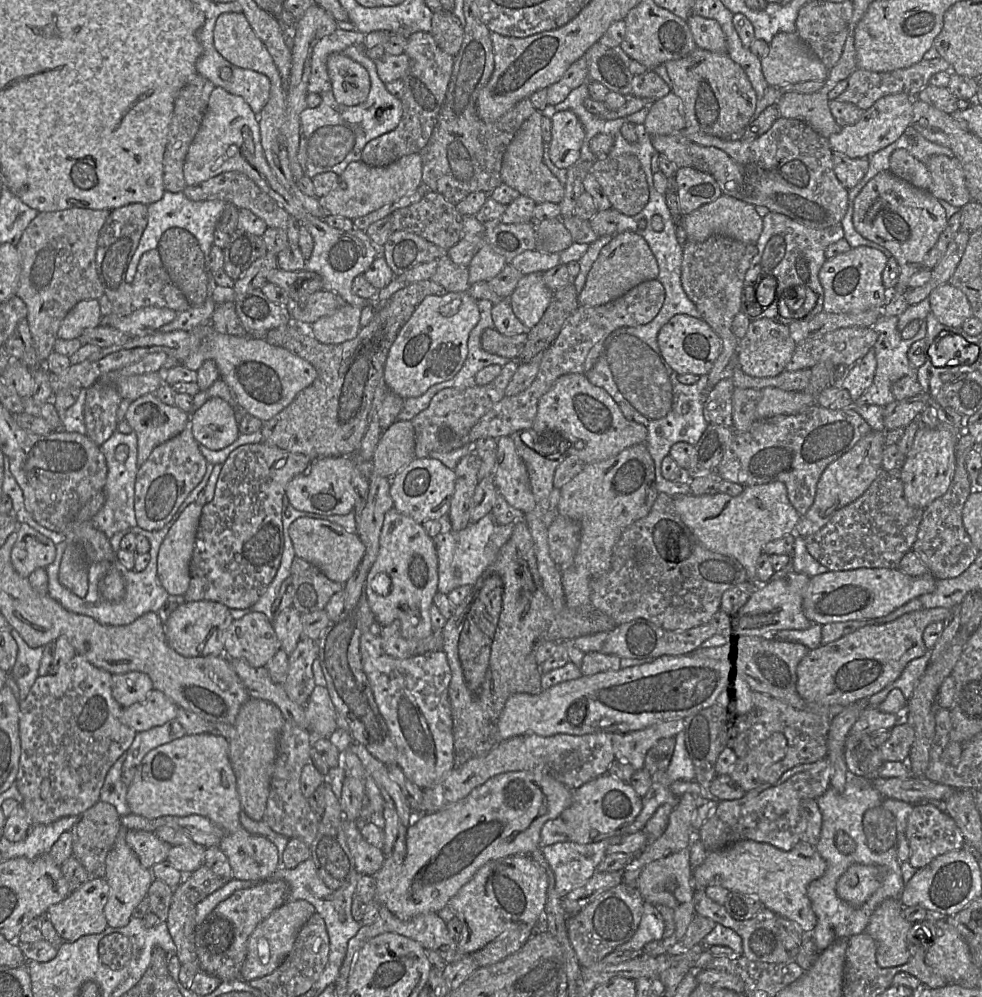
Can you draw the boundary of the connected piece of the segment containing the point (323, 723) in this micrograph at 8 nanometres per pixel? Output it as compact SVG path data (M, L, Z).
M315 686L305 706L305 715L314 738L329 738L338 729L337 711L326 687Z

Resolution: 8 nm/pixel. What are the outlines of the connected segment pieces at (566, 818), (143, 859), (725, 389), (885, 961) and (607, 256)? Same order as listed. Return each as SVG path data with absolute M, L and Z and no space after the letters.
M608 774L599 776L573 790L572 802L557 818L544 823L540 831L541 846L559 842L589 844L611 837L632 823L642 810L642 798L629 783Z
M128 830L126 842L138 857L144 868L151 869L154 865L167 860L172 847L152 832Z
M731 376L724 377L707 395L704 417L708 424L732 427L732 395L735 386Z
M886 899L874 911L865 930L877 944L876 960L881 968L903 965L911 957L907 944L907 934L912 927L912 923L903 917L903 908L904 906L900 899Z
M622 232L612 236L593 263L583 290L578 295L579 306L592 307L607 304L637 285L658 278L659 267L648 243L636 232Z

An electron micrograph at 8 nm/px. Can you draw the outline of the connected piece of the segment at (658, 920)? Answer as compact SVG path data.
M645 902L642 918L635 934L628 942L620 945L617 949L632 950L640 954L647 943L663 938L664 929L663 917L656 906Z

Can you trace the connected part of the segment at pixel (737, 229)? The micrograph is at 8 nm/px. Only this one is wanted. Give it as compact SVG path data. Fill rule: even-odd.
M722 195L716 201L683 216L682 227L688 241L703 242L711 236L726 236L746 244L756 244L763 230L763 219L755 210L755 206Z

